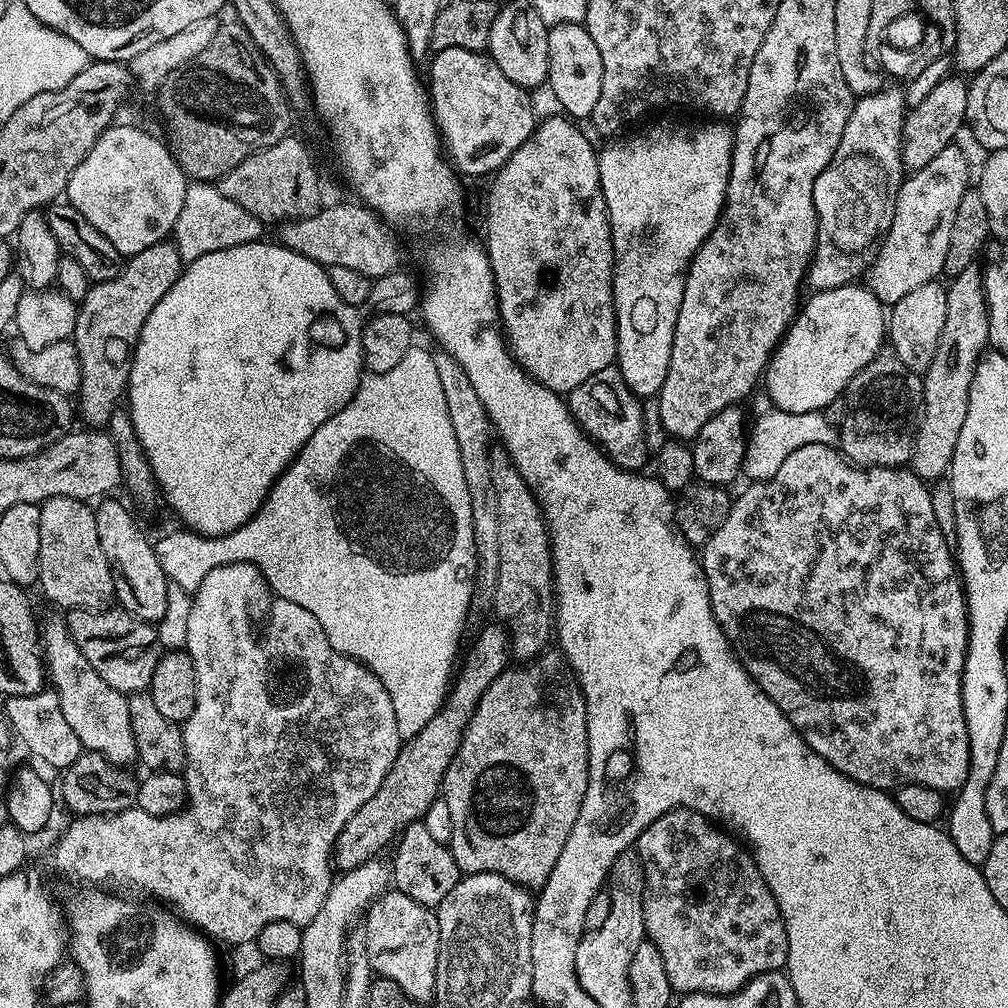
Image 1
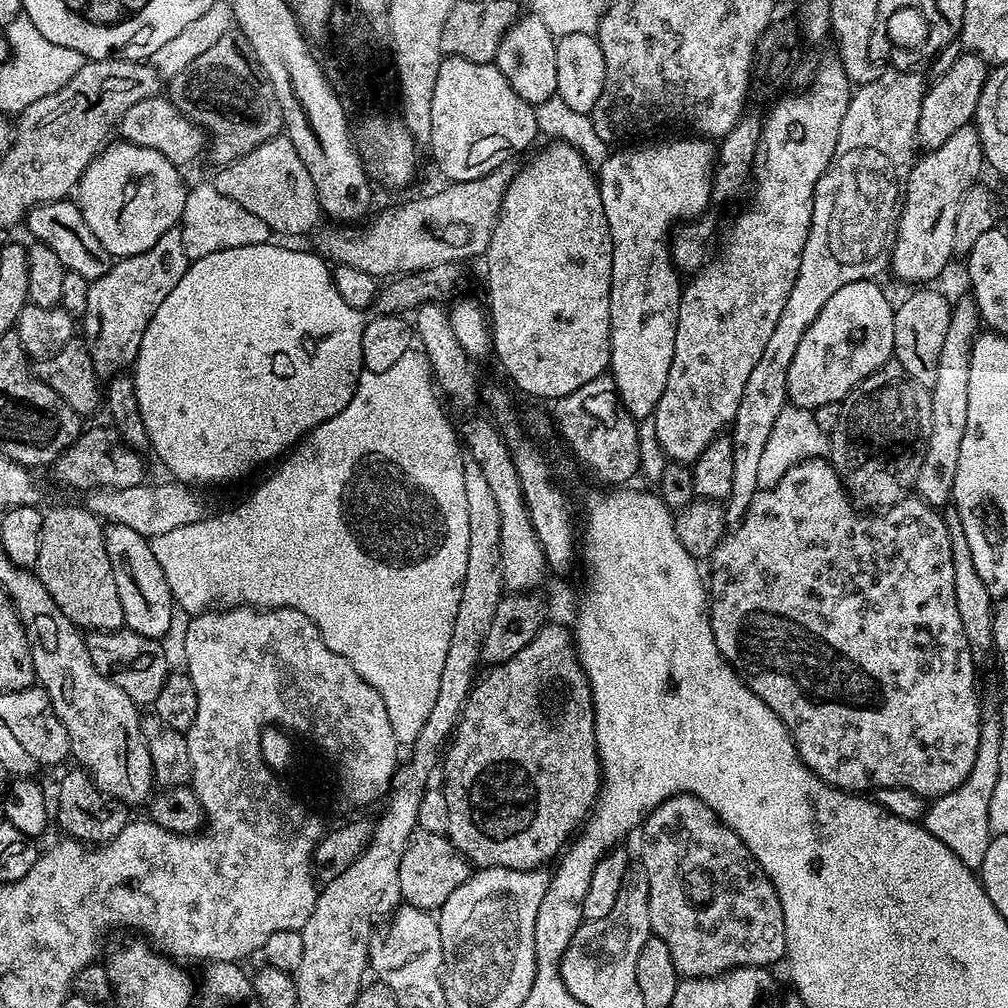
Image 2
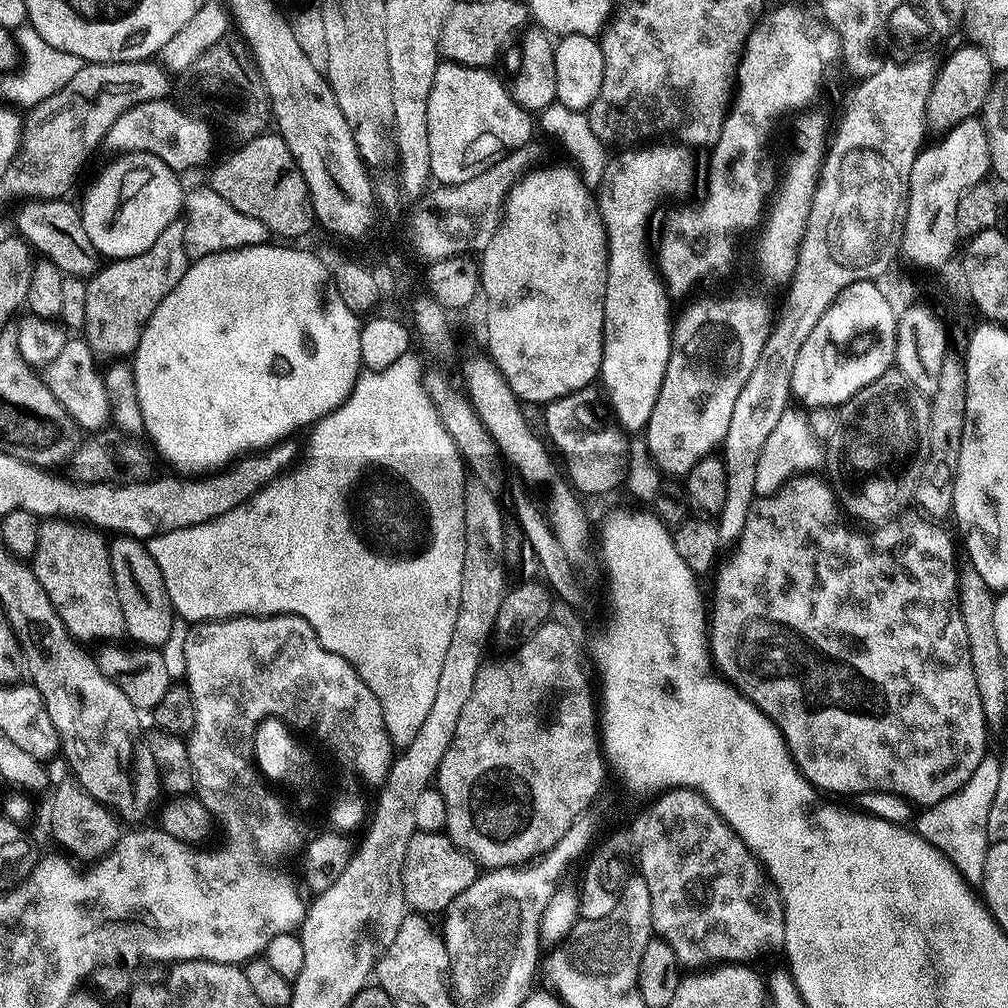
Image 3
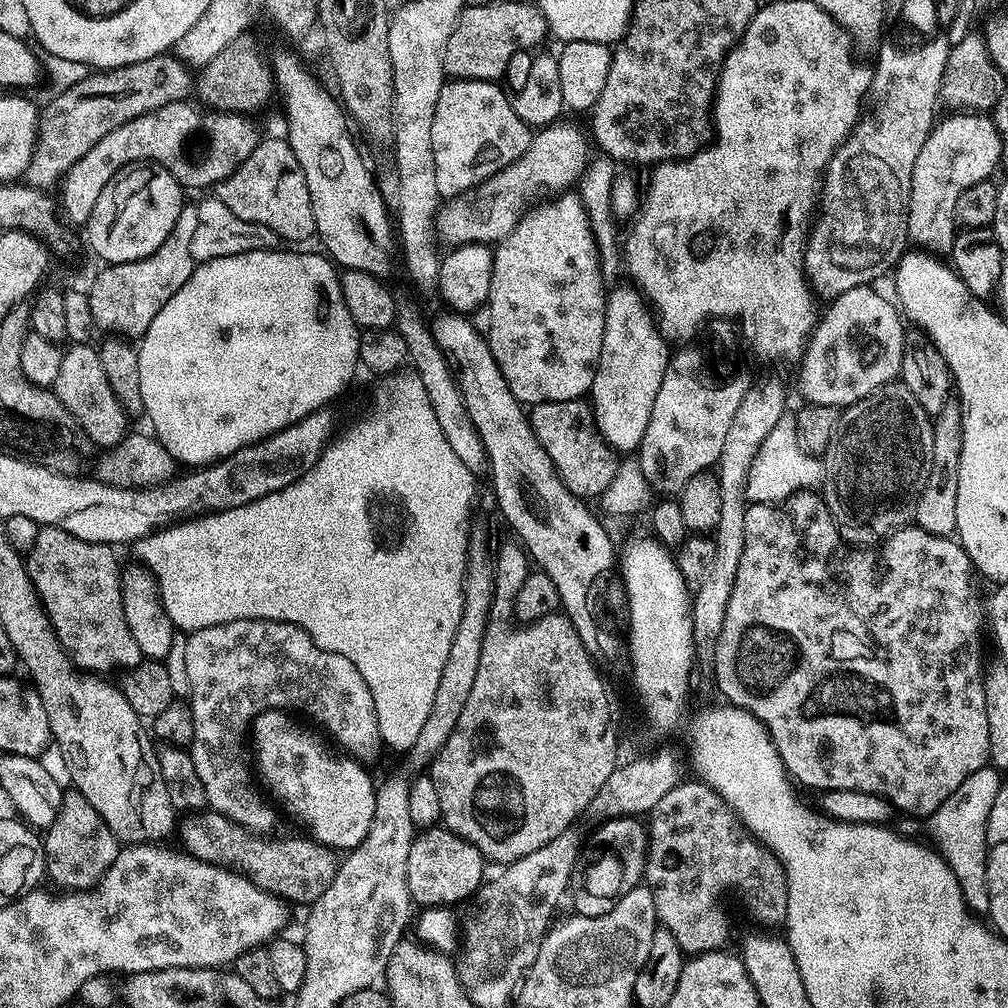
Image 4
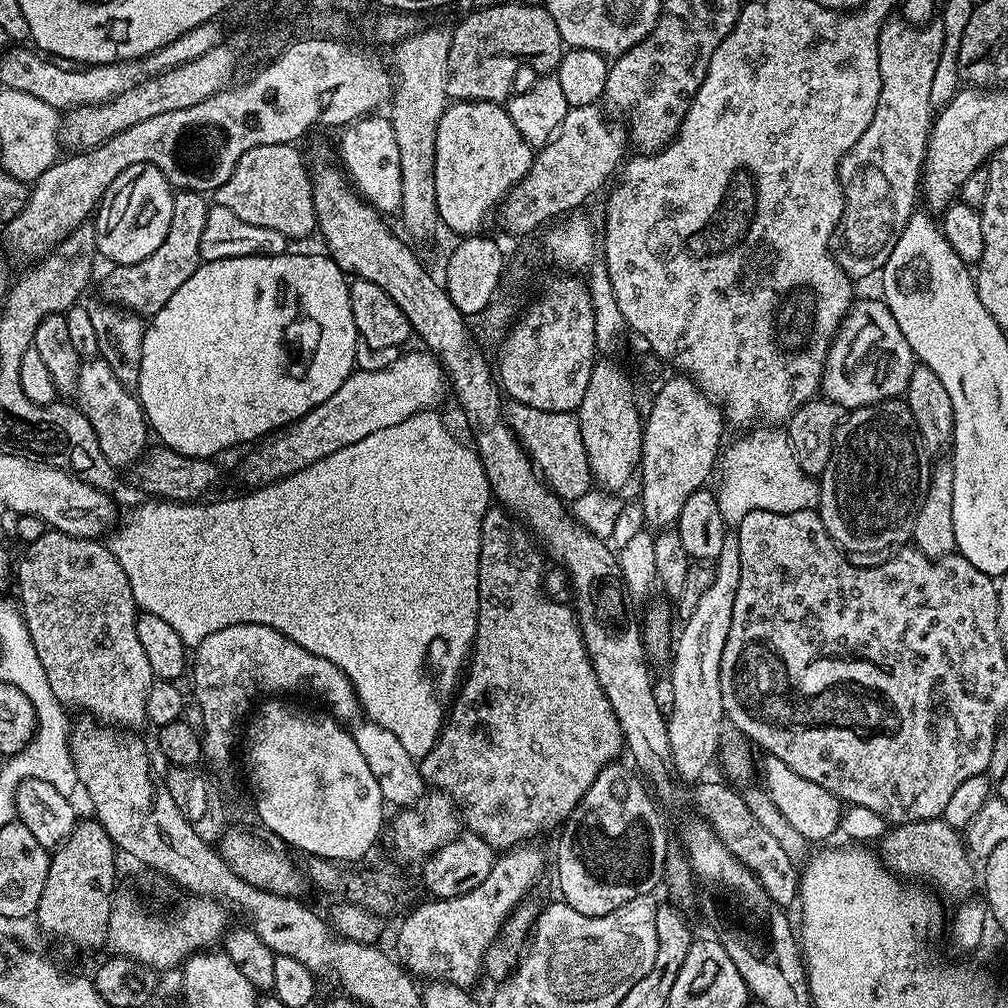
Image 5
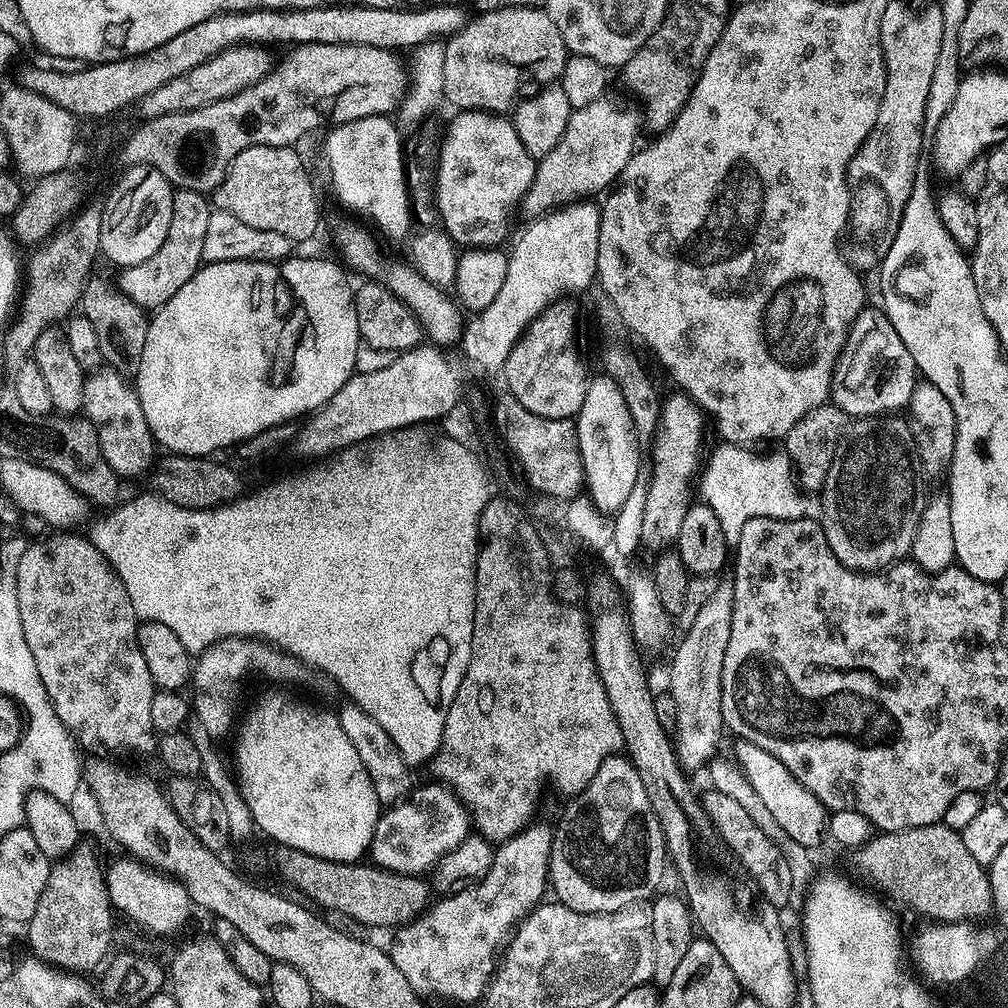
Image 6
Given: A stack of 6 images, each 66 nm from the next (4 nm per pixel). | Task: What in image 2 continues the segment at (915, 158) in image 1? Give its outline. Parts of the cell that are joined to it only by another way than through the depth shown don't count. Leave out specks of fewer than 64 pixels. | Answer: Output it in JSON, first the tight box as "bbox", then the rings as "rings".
{"bbox":[916,54,990,150],"rings":[[[963,54],[936,81],[927,85],[922,101],[922,110],[918,114],[918,130],[916,138],[919,147],[931,150],[942,146],[950,134],[969,127],[973,123],[978,106],[978,98],[982,94],[982,86],[986,82],[990,68],[979,56]]]}

